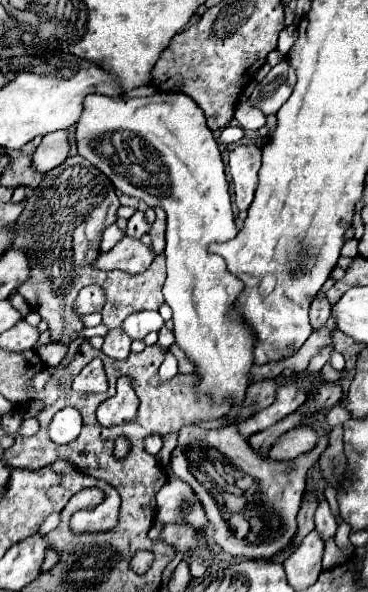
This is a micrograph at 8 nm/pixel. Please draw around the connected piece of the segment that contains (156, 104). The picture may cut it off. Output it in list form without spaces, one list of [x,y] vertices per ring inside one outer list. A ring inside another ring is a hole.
[[[155,92],[147,98],[111,98],[105,94],[89,94],[83,104],[81,120],[75,124],[77,152],[93,166],[97,166],[113,186],[127,196],[135,196],[143,200],[147,206],[163,206],[167,212],[167,280],[163,284],[165,302],[173,310],[175,322],[175,340],[181,350],[187,354],[191,362],[195,362],[199,376],[199,390],[211,394],[211,398],[221,404],[227,396],[233,396],[233,406],[239,406],[245,398],[249,386],[249,368],[253,366],[253,332],[245,328],[237,316],[227,316],[227,310],[237,300],[243,290],[243,282],[233,278],[227,272],[227,264],[219,254],[211,254],[209,246],[215,242],[227,242],[237,236],[237,226],[229,200],[229,182],[225,178],[225,166],[221,160],[221,152],[217,148],[217,140],[213,132],[205,124],[205,114],[187,94],[165,94]],[[113,132],[131,132],[139,138],[137,156],[127,156],[121,164],[111,164],[109,158],[103,158],[95,150],[95,140],[105,138]]]

